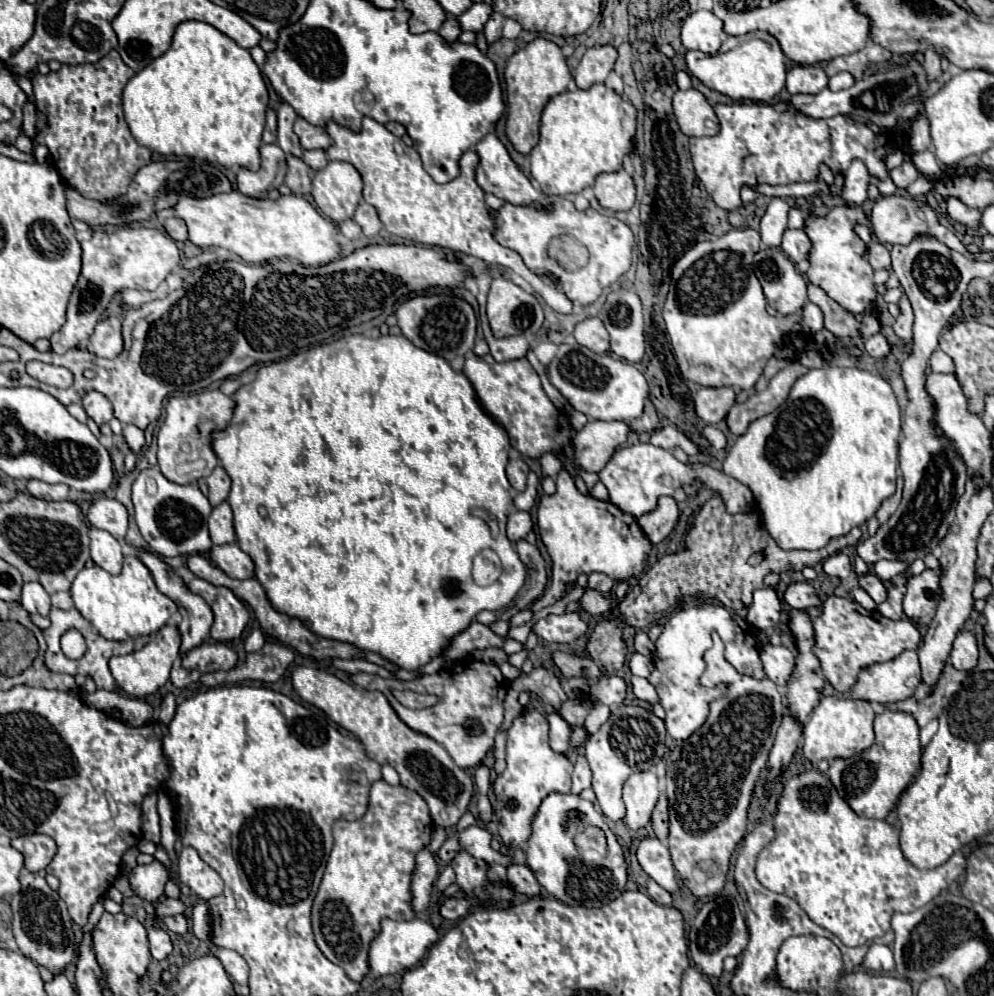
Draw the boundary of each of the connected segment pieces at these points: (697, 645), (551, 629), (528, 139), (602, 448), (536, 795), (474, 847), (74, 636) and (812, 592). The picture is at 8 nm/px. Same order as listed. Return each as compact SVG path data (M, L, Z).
M724 605L684 606L678 613L674 613L668 623L664 625L658 641L656 641L656 653L654 653L654 671L648 677L648 681L656 687L660 703L666 711L666 727L668 733L676 741L688 739L702 723L708 719L710 703L714 699L720 699L726 695L724 685L716 685L712 689L700 685L700 677L706 671L706 665L702 661L702 653L712 647L712 635L718 635L724 643L724 659L736 669L740 675L748 675L754 679L762 679L762 661L760 661L760 643L756 639L754 629L750 623L740 617L736 611L726 609Z
M572 611L572 613L548 615L544 619L538 619L532 625L532 629L538 637L542 637L548 643L568 645L568 643L578 641L588 631L588 623L582 613Z
M538 37L526 43L508 59L504 79L506 79L506 99L508 99L506 133L508 139L514 143L514 147L520 153L528 155L532 147L538 143L538 127L540 127L540 115L544 111L544 105L554 95L566 91L572 73L566 63L566 57L562 55L562 49L554 41Z
M588 421L572 439L574 463L584 471L602 471L616 447L626 441L628 433L630 429L622 421Z
M524 711L520 713L510 731L506 741L506 769L494 781L496 793L496 813L500 817L500 837L502 843L510 849L520 849L532 831L532 819L542 803L542 799L550 793L570 793L570 777L572 777L572 763L554 753L548 745L548 719L540 711Z
M472 825L472 827L464 829L464 831L460 831L458 833L458 841L460 841L460 847L464 851L468 851L476 859L484 859L486 863L500 863L504 867L510 865L510 857L508 855L500 855L498 851L490 847L492 833L486 827Z
M68 629L60 637L60 647L68 659L80 659L86 653L86 641L84 641L82 633L76 629Z
M794 583L786 589L786 603L792 607L792 609L798 609L798 611L808 611L812 607L820 607L822 601L816 593L816 589L810 585L810 583Z

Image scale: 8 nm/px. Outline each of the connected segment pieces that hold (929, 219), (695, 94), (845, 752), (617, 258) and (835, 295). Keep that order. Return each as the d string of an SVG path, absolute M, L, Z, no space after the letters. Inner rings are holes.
M890 195L890 197L880 197L876 199L874 207L872 207L872 213L870 213L870 223L872 223L872 235L880 241L880 243L890 243L890 245L908 245L916 235L932 235L936 237L938 241L942 241L944 245L948 245L950 249L962 253L962 255L970 255L966 251L966 247L958 241L958 237L940 225L936 213L926 205L926 203L918 203L914 199L906 199L906 197L896 197L896 195Z
M676 91L672 97L672 107L684 135L702 137L718 133L718 117L700 91Z
M836 695L822 697L804 727L804 735L802 735L804 737L804 743L802 743L804 757L812 765L816 765L822 759L854 757L856 753L868 749L874 743L872 719L874 719L874 711L870 709L866 701L846 699L846 697L836 697Z
M556 197L554 207L546 213L530 207L516 207L510 203L502 205L498 209L498 215L494 217L494 239L504 247L514 249L532 271L558 275L560 287L566 291L566 297L574 305L594 303L606 287L610 287L618 277L622 277L630 269L634 245L634 235L626 223L616 217L602 215L594 209L578 211L566 197ZM556 235L572 235L586 245L586 249L590 251L586 267L582 267L580 271L566 271L548 255L548 241Z
M842 205L832 207L826 217L810 217L806 221L806 235L812 239L812 251L810 251L810 269L806 277L810 283L822 287L838 305L842 305L846 311L854 315L864 315L866 311L876 307L876 291L872 285L874 269L866 261L866 245L864 241L854 233L854 223L866 221L860 207Z

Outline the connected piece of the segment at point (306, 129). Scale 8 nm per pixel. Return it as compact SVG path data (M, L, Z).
M302 117L296 119L294 133L298 135L298 139L300 139L300 143L302 143L304 149L328 149L330 143L332 143L332 139L330 139L330 135L326 133L324 127L310 125Z

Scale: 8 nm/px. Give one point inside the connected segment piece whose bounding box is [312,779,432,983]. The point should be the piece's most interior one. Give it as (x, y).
(367, 878)

